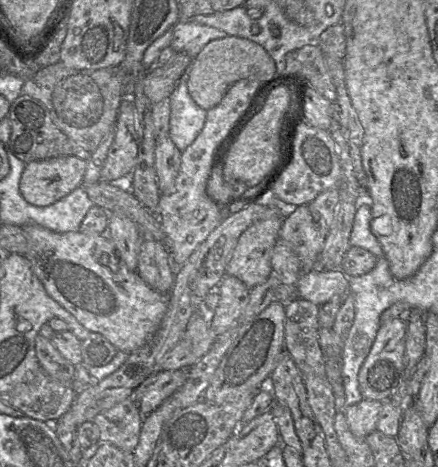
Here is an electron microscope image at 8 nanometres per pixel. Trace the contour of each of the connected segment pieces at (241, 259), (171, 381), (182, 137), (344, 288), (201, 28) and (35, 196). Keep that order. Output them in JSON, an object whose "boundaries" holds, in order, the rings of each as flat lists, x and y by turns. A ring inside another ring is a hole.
{"boundaries":[[[280,214,248,227,239,237,226,266,226,275,241,280,249,289,271,276,271,256,279,239]],[[186,369,161,371,145,388,138,401,141,414,145,417,152,413,187,380]],[[186,79,170,96,169,136,183,152,199,135,206,121,207,111,191,98]],[[342,270,303,271,295,286,298,297,318,306,335,295,350,292,349,279]],[[180,19,173,26,170,46,175,52,184,52,195,58,210,41,226,36,227,33,220,29]],[[76,156,36,160,25,165,19,189,23,198,35,206,49,206,81,186,87,161]]]}

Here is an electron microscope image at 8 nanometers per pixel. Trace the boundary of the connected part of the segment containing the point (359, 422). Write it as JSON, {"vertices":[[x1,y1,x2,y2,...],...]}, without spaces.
{"vertices":[[365,398,345,407,344,414,352,434,359,438,366,438,375,431,381,409,382,401]]}

